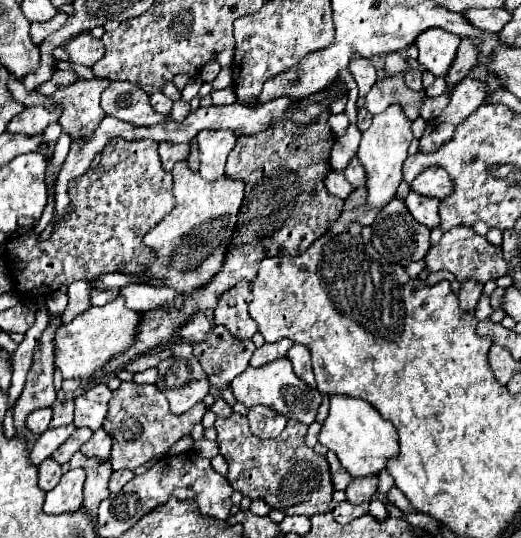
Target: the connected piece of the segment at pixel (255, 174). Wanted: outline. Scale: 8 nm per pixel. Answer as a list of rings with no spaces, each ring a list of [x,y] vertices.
[[[330,108],[314,120],[314,124],[276,124],[272,130],[258,132],[254,136],[240,136],[238,144],[228,156],[226,176],[234,180],[242,180],[246,184],[246,198],[242,210],[238,214],[238,226],[228,248],[222,270],[212,278],[210,284],[198,288],[196,292],[186,296],[184,308],[180,310],[152,310],[142,314],[142,322],[138,326],[136,344],[112,358],[98,376],[106,372],[116,372],[136,356],[146,354],[148,350],[168,342],[176,328],[184,324],[190,316],[204,310],[214,310],[218,304],[218,296],[228,288],[236,286],[240,280],[252,282],[258,272],[258,264],[268,256],[298,256],[302,254],[314,240],[318,240],[328,226],[338,220],[342,214],[342,202],[336,196],[326,192],[322,184],[330,166],[330,150],[336,140],[334,132],[328,126]]]

